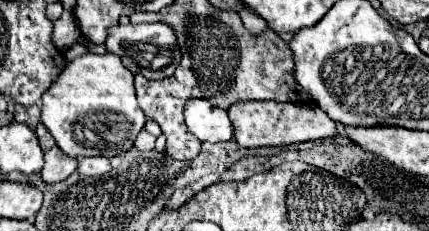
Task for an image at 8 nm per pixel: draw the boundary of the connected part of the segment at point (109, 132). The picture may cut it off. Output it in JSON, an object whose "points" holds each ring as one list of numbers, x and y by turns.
{"points":[[87,52,67,62,63,74,59,74,59,78,55,78,55,82,51,82,49,90,43,94,41,122,65,154,73,158,113,158,119,152,133,148,133,142,145,124,145,114,137,104,133,74,123,66,121,58,111,52]]}

